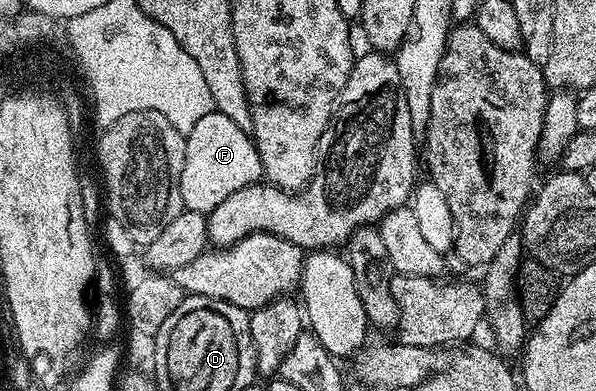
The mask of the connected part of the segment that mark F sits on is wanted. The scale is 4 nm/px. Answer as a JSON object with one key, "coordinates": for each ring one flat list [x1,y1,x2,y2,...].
{"coordinates":[[211,112,208,116,196,120,196,124,189,134,185,135,185,139,184,168,180,172,180,196,183,207,187,210,195,210,208,216,214,211,216,204,224,204,224,200,228,200,232,192,240,192,240,188,253,186,263,177,262,161,253,137,247,131,236,128,236,124,228,120,228,116]]}

